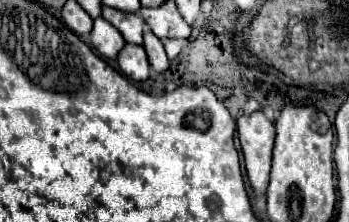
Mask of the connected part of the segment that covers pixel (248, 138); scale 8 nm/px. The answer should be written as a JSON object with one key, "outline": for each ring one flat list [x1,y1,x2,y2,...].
{"outline":[[263,111,241,113,235,119,241,149,245,155,247,177,255,195,265,193,269,183,269,169,271,169,271,151,275,129,273,123,263,115]]}

